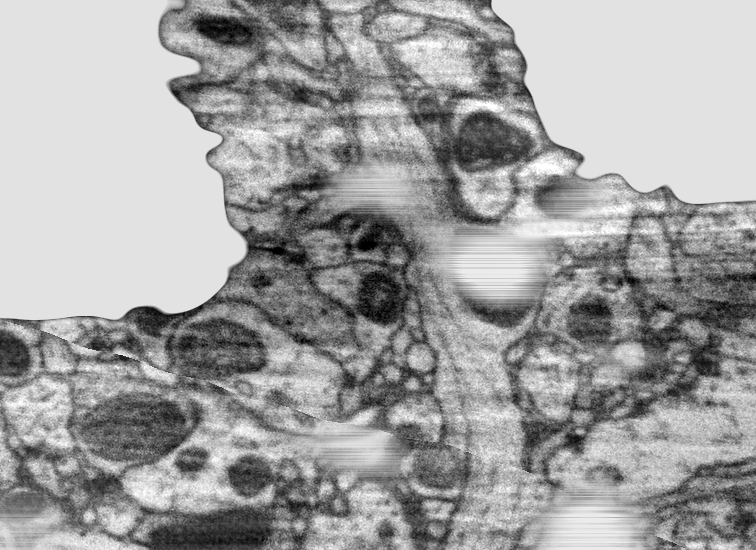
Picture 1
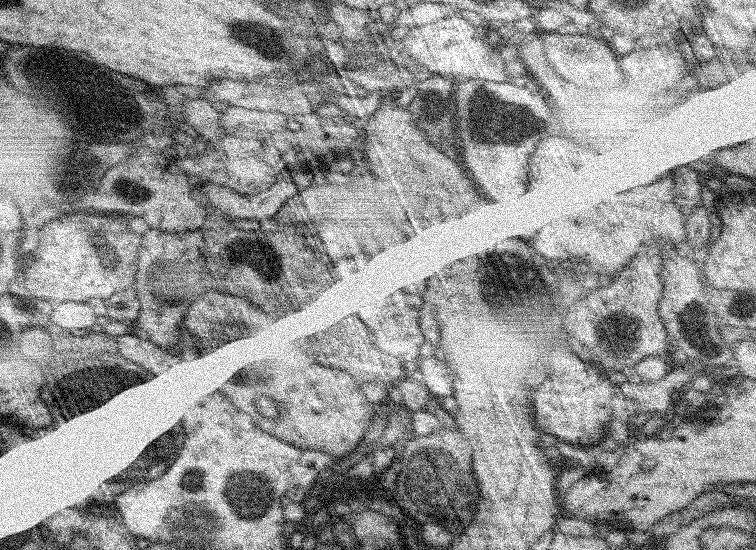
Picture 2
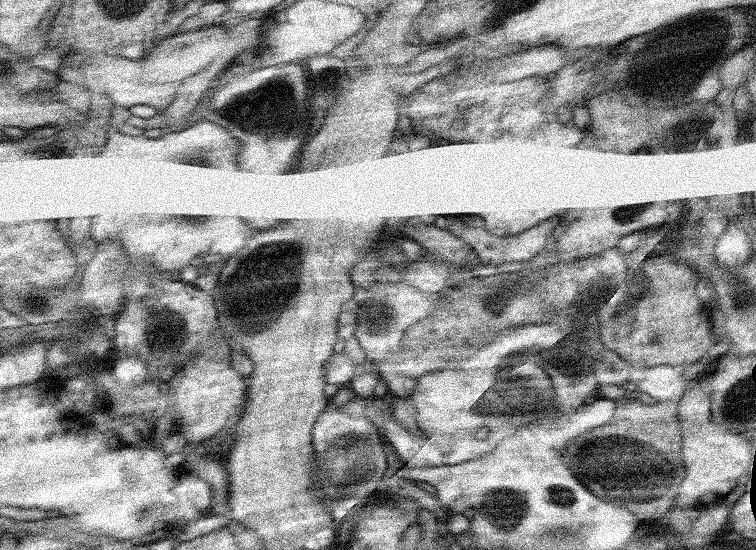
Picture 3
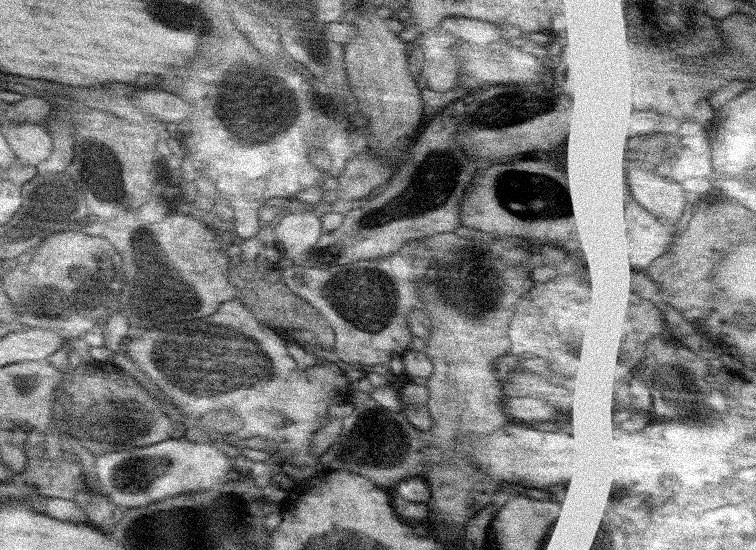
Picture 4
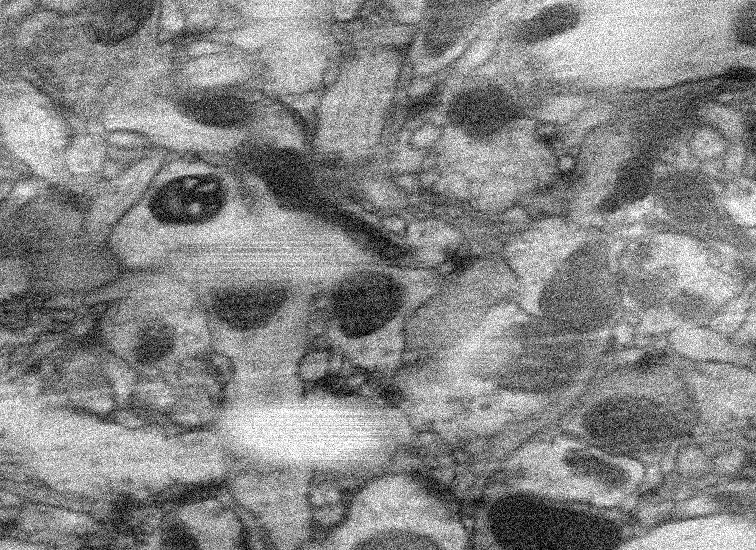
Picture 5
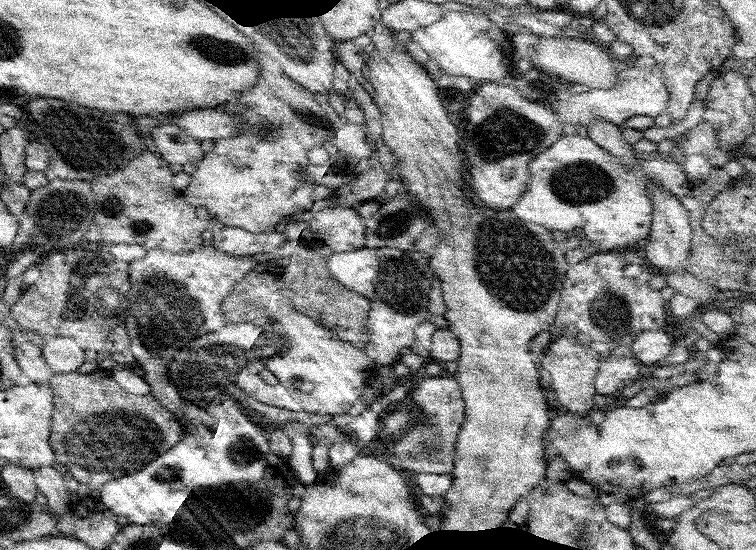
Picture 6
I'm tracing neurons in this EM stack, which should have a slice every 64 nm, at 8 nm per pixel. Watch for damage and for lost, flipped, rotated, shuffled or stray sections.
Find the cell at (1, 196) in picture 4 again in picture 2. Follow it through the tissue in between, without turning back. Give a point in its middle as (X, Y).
(4, 216)

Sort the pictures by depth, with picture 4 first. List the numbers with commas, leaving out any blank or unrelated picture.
4, 5, 6, 1, 3, 2

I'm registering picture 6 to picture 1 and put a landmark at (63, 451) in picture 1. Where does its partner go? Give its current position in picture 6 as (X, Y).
(41, 464)

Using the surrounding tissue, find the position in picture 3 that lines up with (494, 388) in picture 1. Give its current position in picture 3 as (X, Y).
(262, 401)

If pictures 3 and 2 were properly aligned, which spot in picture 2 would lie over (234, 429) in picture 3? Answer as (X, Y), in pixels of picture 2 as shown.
(547, 439)

